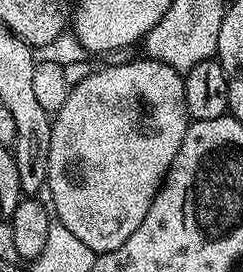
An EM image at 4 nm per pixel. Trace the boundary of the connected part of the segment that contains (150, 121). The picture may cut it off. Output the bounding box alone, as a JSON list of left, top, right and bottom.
[45,56,188,256]

